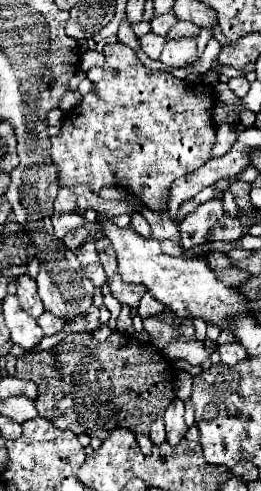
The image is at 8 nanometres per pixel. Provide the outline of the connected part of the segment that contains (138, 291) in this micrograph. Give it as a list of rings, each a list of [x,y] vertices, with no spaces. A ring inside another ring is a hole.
[[[114,273],[110,279],[108,279],[108,287],[112,291],[112,295],[122,303],[122,305],[128,305],[132,309],[138,307],[142,295],[146,293],[146,287],[144,285],[136,285],[136,283],[124,283],[118,273]]]

